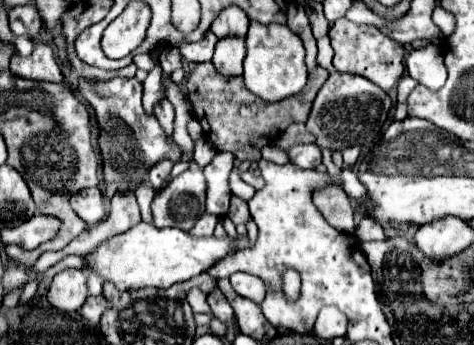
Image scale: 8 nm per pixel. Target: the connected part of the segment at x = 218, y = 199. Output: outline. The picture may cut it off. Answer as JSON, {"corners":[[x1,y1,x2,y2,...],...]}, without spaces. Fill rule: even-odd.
{"corners":[[217,152,213,160,205,166,207,178,207,212,225,216,229,210,229,174,235,166,235,156,227,152]]}

